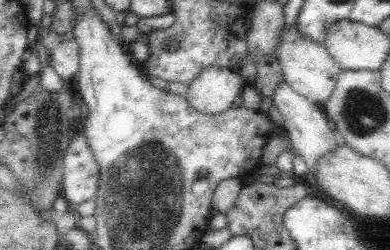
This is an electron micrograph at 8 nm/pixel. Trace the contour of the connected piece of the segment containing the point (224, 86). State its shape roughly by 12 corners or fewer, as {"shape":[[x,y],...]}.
{"shape":[[210,66],[187,86],[191,108],[225,112],[248,85],[238,69]]}

